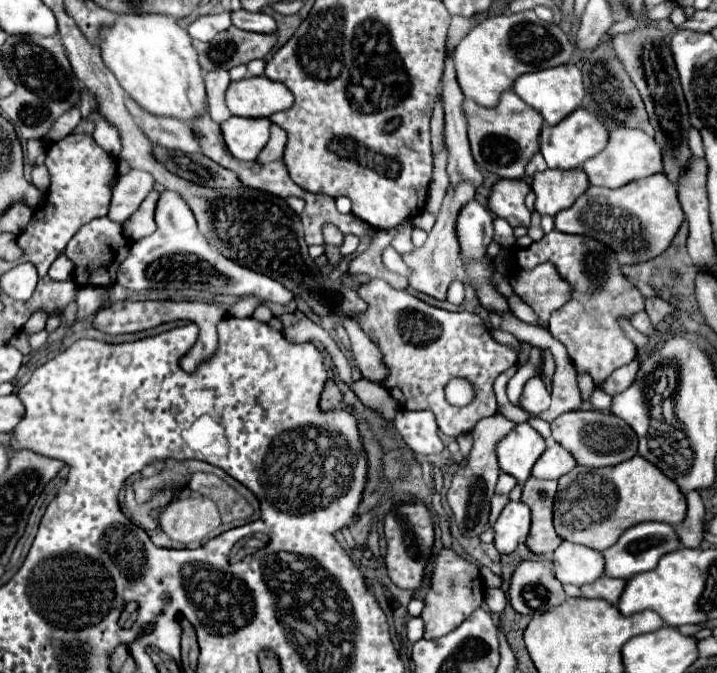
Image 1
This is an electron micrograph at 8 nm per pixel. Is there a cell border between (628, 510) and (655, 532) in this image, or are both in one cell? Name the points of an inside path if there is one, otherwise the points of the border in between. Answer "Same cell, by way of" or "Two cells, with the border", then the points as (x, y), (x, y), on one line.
Two cells, with the border (602, 552), (604, 549), (614, 545), (626, 529), (638, 523), (666, 522), (675, 526)

